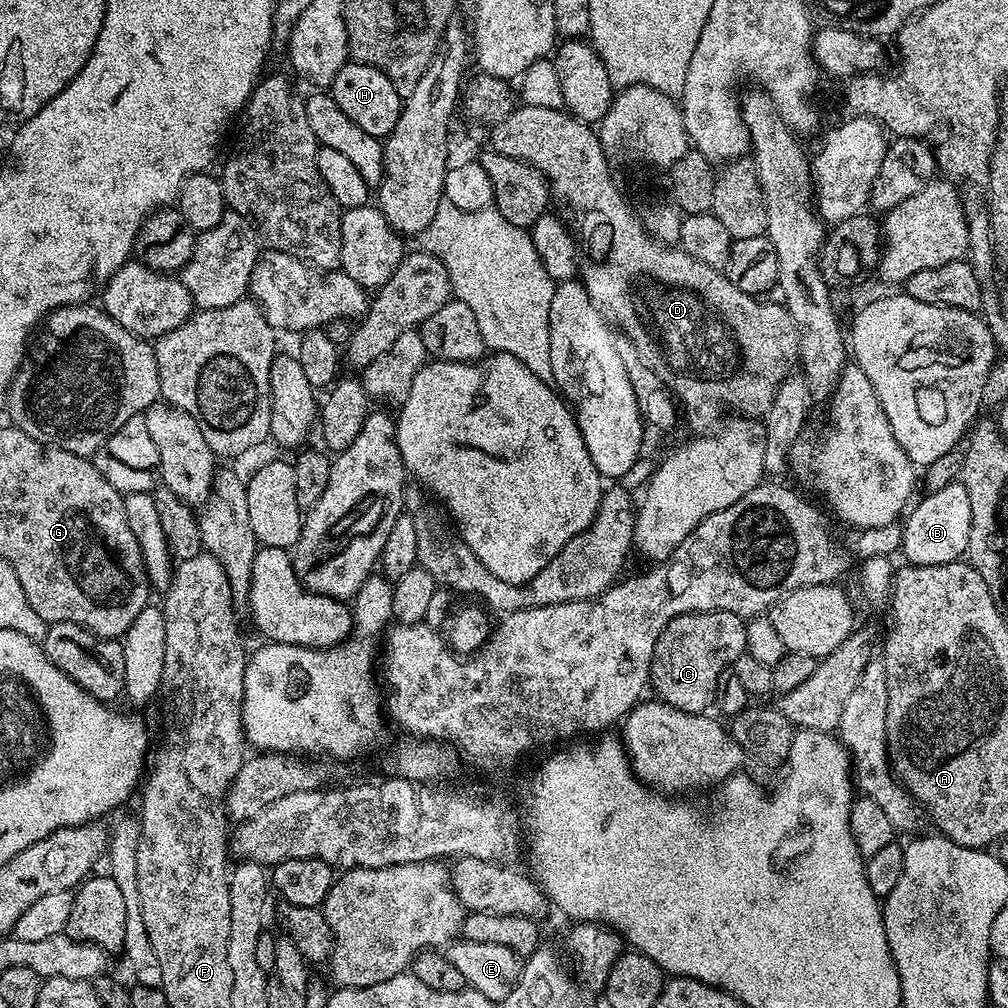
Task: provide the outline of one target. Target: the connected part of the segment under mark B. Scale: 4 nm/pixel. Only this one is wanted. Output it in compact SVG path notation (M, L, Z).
M949 482L942 486L942 490L921 497L911 505L902 520L904 533L900 552L905 556L903 559L918 566L938 566L961 559L970 542L970 494L966 494L966 486L963 482Z

